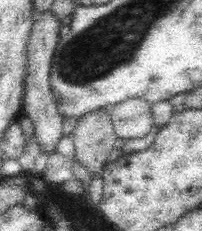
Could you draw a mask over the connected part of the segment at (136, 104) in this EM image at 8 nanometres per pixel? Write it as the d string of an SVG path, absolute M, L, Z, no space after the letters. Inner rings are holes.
M128 99L108 110L116 138L142 138L153 126L151 104L142 99Z

